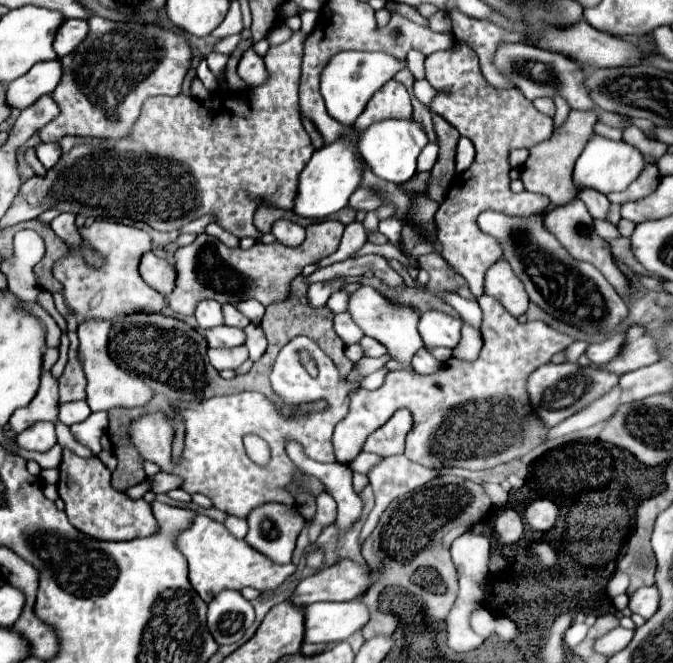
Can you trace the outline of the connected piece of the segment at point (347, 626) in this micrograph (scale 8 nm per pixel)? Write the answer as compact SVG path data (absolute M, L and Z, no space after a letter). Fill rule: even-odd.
M360 601L312 603L306 607L306 643L338 643L370 619L368 607Z

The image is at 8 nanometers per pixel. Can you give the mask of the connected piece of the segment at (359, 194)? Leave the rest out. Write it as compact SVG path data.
M358 189L352 197L350 197L350 207L354 207L356 211L358 209L364 209L364 211L372 211L372 209L378 209L384 205L384 199L382 199L382 193L380 191L374 191L374 189Z

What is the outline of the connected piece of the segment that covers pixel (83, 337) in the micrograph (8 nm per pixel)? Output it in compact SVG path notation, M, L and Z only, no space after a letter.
M86 321L78 325L78 337L80 337L80 347L78 355L82 359L82 367L86 373L86 395L88 395L88 405L92 411L110 411L114 407L142 407L146 405L152 397L154 391L138 377L130 375L128 371L122 371L112 357L108 355L108 333L110 333L110 323L106 321Z

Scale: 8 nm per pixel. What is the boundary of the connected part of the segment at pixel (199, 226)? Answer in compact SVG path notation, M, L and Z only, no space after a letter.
M204 215L204 217L198 217L198 219L194 219L192 223L184 225L180 231L182 231L182 233L202 233L202 231L206 229L206 225L210 225L210 223L214 223L214 221L216 221L216 217Z

